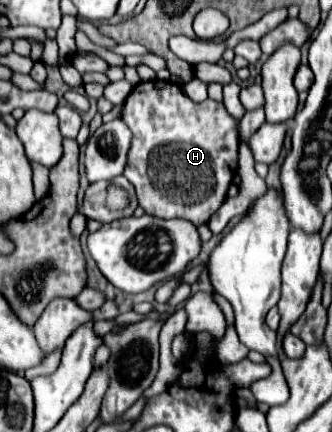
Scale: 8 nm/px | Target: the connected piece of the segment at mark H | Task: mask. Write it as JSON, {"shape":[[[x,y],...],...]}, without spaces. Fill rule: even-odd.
{"shape":[[[153,79],[153,81],[141,81],[133,87],[131,95],[123,103],[121,119],[133,133],[129,159],[123,175],[133,183],[137,191],[137,201],[145,209],[145,213],[161,219],[173,219],[173,217],[187,219],[197,227],[207,223],[209,217],[225,201],[229,183],[233,181],[237,169],[239,137],[235,121],[225,111],[225,105],[213,99],[195,103],[183,93],[181,85],[173,81]]]}

